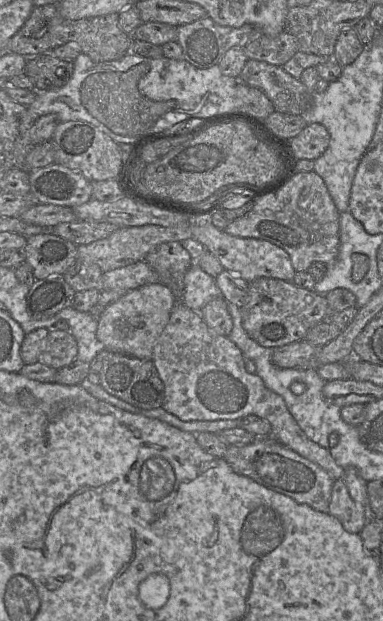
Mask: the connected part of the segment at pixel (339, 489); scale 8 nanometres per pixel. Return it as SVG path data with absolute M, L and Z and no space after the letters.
M343 479L334 481L328 513L338 519L349 533L360 534L367 524L363 512L350 496Z

